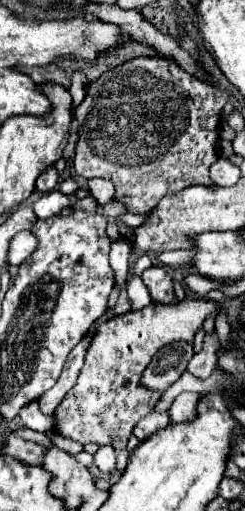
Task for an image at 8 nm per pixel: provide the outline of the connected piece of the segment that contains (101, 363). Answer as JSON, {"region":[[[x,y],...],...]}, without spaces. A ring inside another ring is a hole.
{"region":[[[188,299],[170,305],[150,303],[144,309],[128,311],[102,323],[92,339],[78,383],[62,399],[60,407],[56,407],[54,431],[82,445],[114,445],[118,455],[118,469],[124,471],[130,457],[126,449],[128,437],[142,417],[154,413],[156,403],[162,397],[160,391],[142,387],[142,371],[160,347],[172,341],[192,343],[196,331],[212,313],[220,313],[220,305],[216,301]]]}

